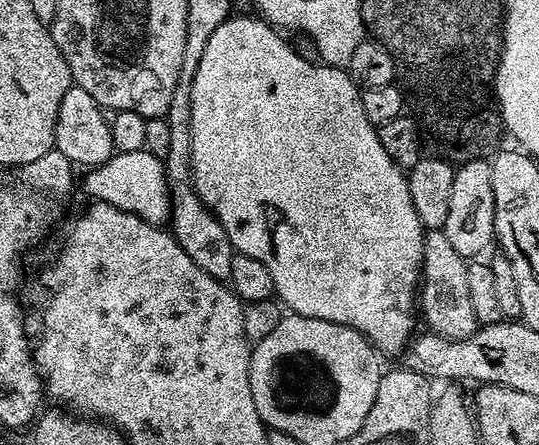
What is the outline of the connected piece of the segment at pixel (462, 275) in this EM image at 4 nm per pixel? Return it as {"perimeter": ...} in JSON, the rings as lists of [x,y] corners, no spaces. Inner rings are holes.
{"perimeter":[[[429,230],[424,235],[424,264],[418,287],[418,310],[428,321],[427,329],[444,338],[466,338],[478,323],[468,290],[468,262],[446,240],[443,230]]]}

